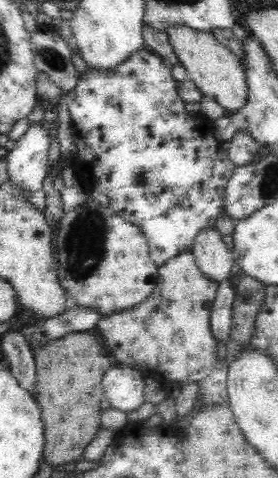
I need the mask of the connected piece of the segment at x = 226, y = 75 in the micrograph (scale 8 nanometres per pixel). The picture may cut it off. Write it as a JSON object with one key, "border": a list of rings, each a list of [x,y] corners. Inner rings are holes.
{"border":[[[189,28],[169,30],[168,36],[177,55],[183,61],[188,78],[196,84],[203,95],[212,97],[222,106],[222,110],[227,110],[229,114],[237,114],[241,108],[244,108],[249,96],[247,67],[225,44],[217,40],[213,33],[195,32]]]}

